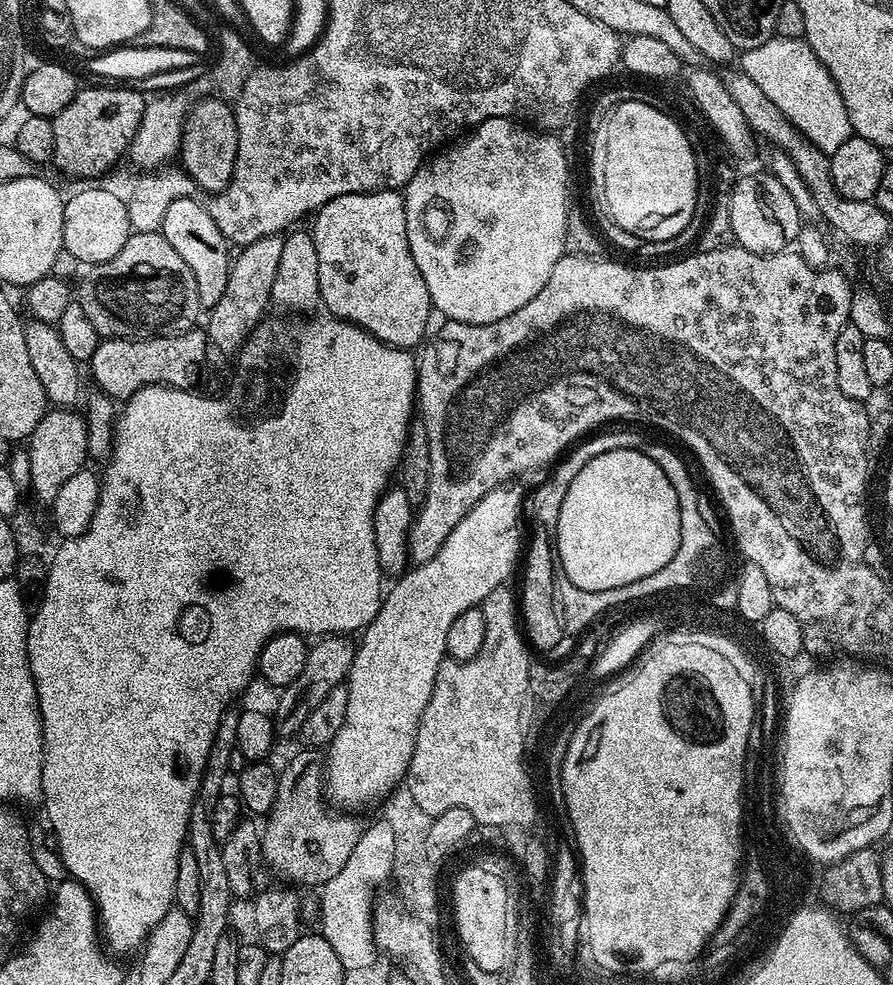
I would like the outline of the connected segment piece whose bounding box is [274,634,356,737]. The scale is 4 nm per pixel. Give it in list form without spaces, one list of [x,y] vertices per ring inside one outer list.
[[[332,634],[327,638],[317,639],[309,647],[306,666],[302,666],[302,674],[298,674],[298,678],[279,693],[280,701],[276,704],[276,712],[274,711],[274,723],[281,737],[295,737],[302,722],[310,718],[310,710],[314,710],[314,706],[318,706],[318,702],[322,702],[322,698],[326,698],[330,690],[334,690],[334,686],[347,681],[348,671],[356,653],[356,644],[348,640],[351,639],[347,635]]]

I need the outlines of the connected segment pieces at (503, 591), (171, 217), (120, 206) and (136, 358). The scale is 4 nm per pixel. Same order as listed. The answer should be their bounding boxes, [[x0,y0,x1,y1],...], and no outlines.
[[406,586,534,817],[158,196,230,309],[62,188,133,265],[90,334,193,402]]

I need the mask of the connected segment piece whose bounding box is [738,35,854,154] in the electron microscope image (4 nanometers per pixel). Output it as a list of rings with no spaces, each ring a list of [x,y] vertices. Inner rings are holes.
[[[775,35],[762,42],[762,46],[747,49],[739,57],[739,64],[739,71],[752,79],[762,94],[766,94],[766,98],[770,98],[770,102],[774,102],[774,106],[792,125],[811,144],[818,146],[818,150],[826,154],[834,153],[838,146],[842,146],[842,142],[854,135],[850,114],[846,114],[846,104],[842,102],[842,94],[838,94],[838,86],[807,40]]]

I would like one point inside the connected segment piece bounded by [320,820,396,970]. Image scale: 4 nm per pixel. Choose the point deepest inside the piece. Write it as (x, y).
(346, 903)

